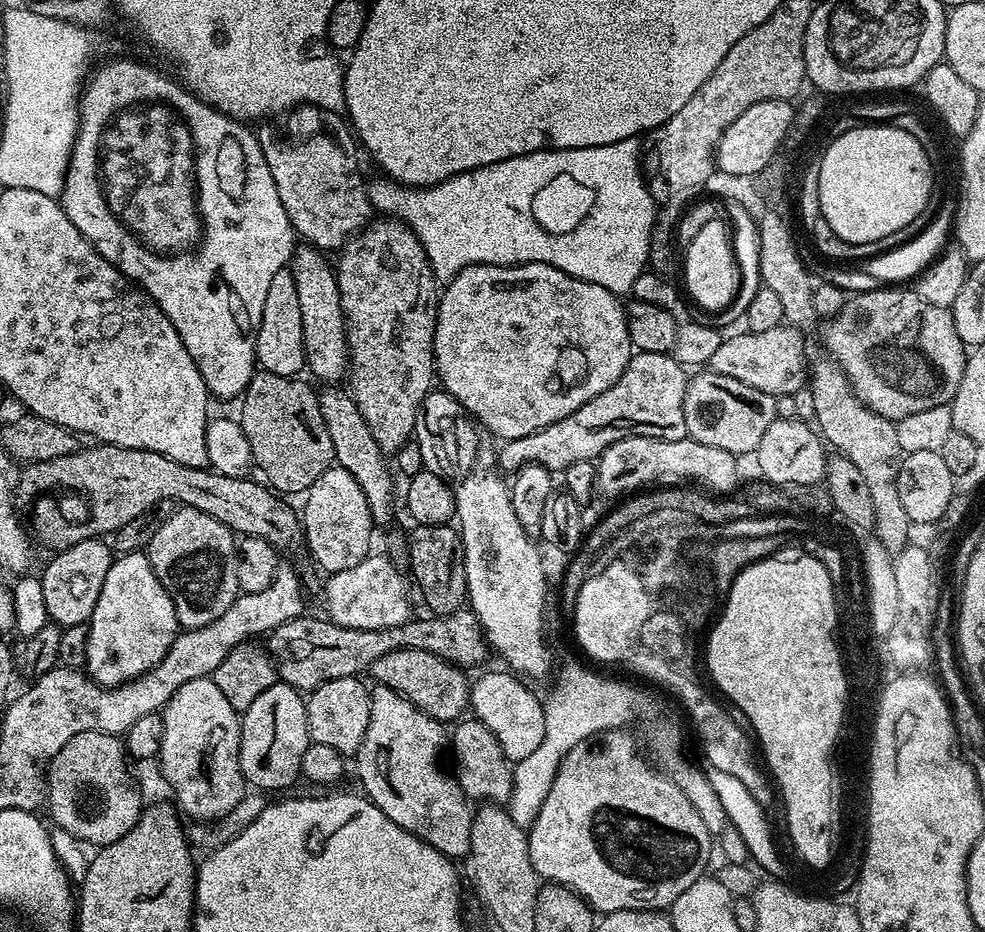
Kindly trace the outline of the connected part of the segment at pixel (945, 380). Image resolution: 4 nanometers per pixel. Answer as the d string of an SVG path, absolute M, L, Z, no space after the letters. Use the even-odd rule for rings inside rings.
M862 290L862 298L853 295L850 298L850 306L846 306L846 312L839 312L836 316L831 317L830 326L822 326L822 346L830 346L827 355L835 360L836 365L844 371L846 378L852 383L852 393L874 414L893 422L906 418L910 414L918 414L918 410L928 410L942 404L951 405L954 394L958 390L958 382L962 382L962 374L968 361L966 346L962 342L962 338L958 338L958 330L954 330L954 318L951 311L926 302L915 290L908 290L908 292Z

